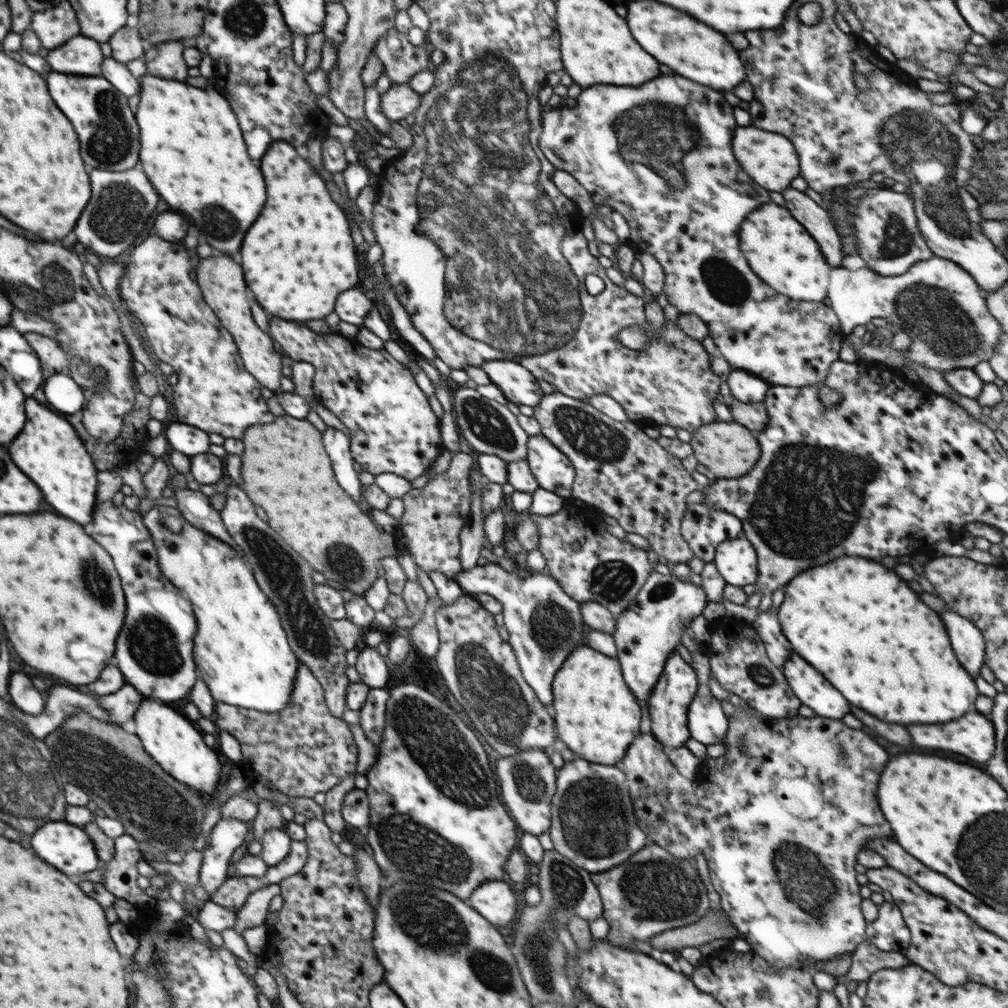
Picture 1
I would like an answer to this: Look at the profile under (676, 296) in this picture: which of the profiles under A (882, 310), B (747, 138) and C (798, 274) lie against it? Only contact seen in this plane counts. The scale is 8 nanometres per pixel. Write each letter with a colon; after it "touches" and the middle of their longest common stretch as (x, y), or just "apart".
A: touches (837, 318)
B: touches (742, 167)
C: touches (758, 275)

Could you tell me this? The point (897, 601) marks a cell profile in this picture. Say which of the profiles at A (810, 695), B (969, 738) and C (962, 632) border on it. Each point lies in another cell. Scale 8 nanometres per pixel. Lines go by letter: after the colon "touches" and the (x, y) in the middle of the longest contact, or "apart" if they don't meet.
A: touches (824, 676)
B: touches (940, 722)
C: touches (952, 648)

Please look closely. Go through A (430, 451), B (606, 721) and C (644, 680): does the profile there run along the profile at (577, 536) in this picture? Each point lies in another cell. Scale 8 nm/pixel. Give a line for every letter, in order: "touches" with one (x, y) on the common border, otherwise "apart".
A: apart
B: apart
C: touches (636, 595)

